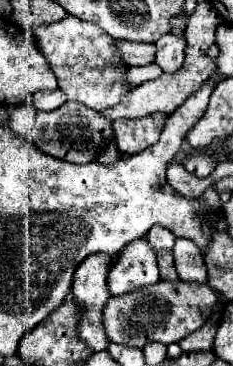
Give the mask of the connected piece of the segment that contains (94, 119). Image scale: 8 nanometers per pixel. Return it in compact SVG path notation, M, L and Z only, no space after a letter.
M65 102L63 106L51 110L51 112L37 112L35 126L27 134L27 140L35 144L45 154L51 154L59 160L67 160L73 164L87 164L101 156L107 142L113 136L113 126L109 118L105 118L101 112L91 110L87 106L81 106L81 102Z

